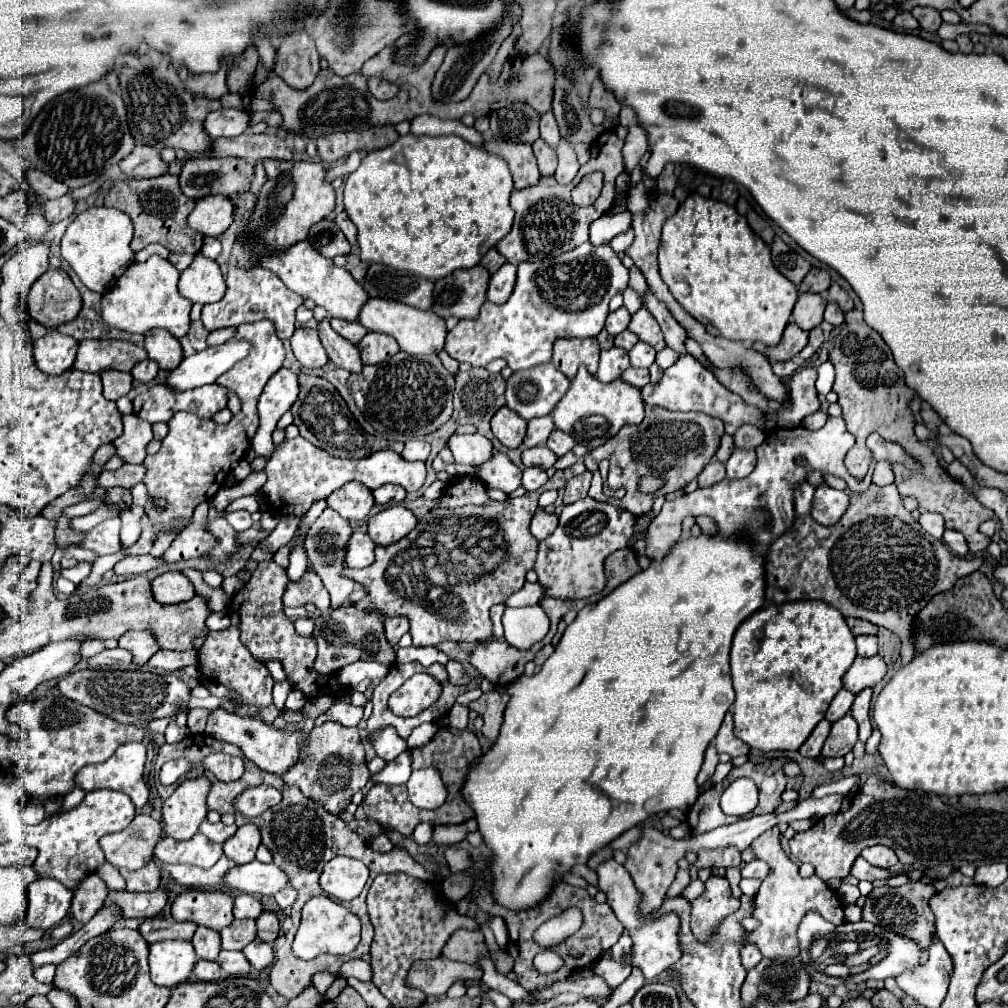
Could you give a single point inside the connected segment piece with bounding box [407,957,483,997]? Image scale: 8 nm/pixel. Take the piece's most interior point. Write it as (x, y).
(434, 977)

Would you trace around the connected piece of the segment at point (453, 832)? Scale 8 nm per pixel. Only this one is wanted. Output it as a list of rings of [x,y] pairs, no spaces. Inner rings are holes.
[[[465,821],[461,825],[441,825],[435,829],[435,835],[429,845],[455,845],[461,843],[471,831],[477,831],[477,821]]]

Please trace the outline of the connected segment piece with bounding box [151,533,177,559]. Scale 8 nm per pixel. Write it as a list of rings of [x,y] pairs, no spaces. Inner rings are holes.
[[[161,533],[161,535],[157,537],[157,541],[153,543],[153,549],[151,549],[151,555],[153,555],[155,559],[161,559],[161,557],[165,555],[165,551],[169,549],[169,545],[171,545],[171,541],[173,541],[175,537],[177,537],[175,533]]]

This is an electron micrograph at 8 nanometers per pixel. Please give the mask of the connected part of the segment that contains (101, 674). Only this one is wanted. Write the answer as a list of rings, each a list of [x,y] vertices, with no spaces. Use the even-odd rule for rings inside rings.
[[[81,669],[59,679],[57,687],[63,697],[77,701],[97,713],[103,713],[119,723],[131,723],[131,725],[147,725],[153,719],[171,717],[191,697],[189,687],[179,677],[155,675],[145,671]]]

